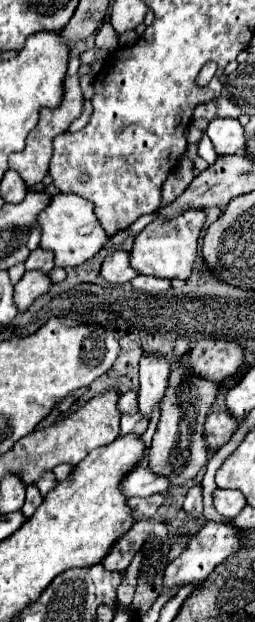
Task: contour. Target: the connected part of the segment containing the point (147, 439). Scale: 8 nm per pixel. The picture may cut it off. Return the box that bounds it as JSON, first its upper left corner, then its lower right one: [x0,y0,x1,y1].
[142,408,160,457]

